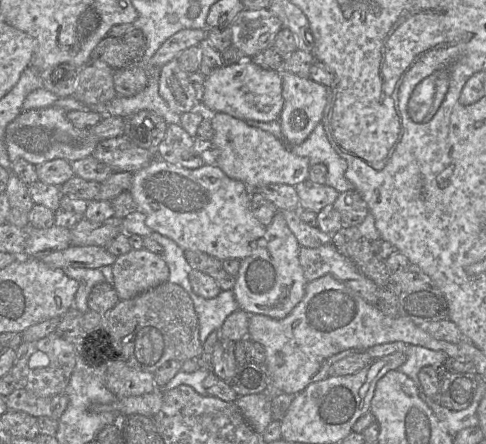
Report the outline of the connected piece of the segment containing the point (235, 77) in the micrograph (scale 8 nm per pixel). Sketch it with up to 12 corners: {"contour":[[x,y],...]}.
{"contour":[[249,59],[207,76],[208,114],[279,119],[282,71]]}

